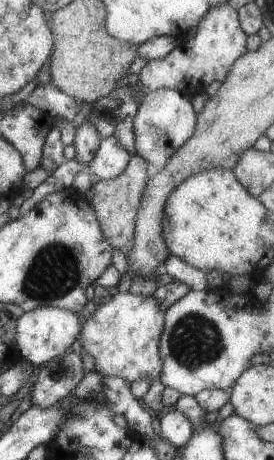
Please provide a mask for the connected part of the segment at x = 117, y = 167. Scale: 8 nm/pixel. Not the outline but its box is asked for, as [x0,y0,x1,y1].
[87,136,131,180]

